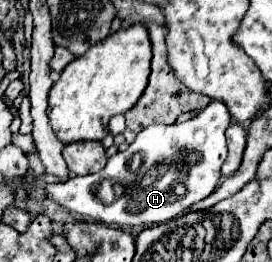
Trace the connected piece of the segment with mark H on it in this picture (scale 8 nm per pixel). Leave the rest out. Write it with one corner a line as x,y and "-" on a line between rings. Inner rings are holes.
210,102
196,118
182,124
152,124
144,128
124,152
116,152
100,172
46,184
46,196
94,222
118,226
154,226
168,222
214,192
220,178
220,166
226,158
224,130
228,126
230,116
222,102
-
158,164
164,164
166,168
158,170
-
168,164
174,164
176,168
168,168
-
100,180
114,180
124,188
124,194
112,204
102,204
98,198

